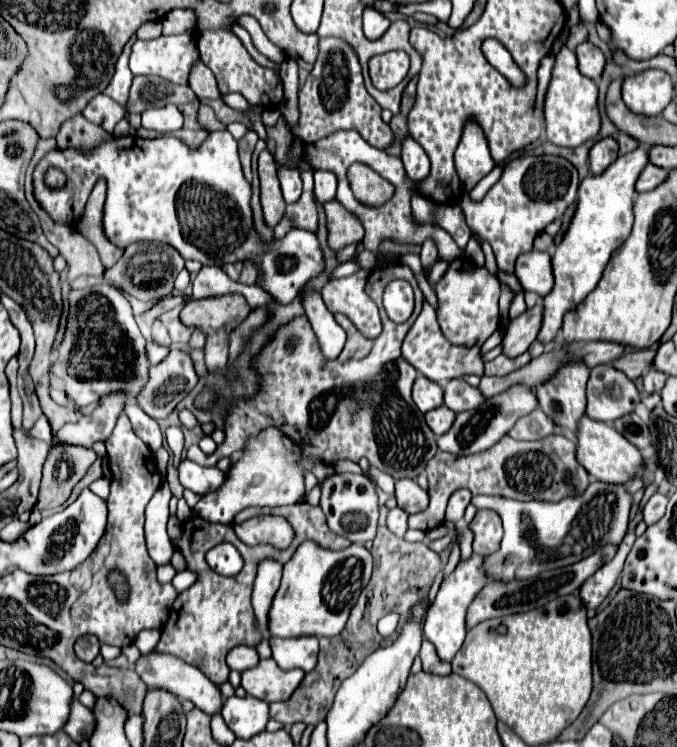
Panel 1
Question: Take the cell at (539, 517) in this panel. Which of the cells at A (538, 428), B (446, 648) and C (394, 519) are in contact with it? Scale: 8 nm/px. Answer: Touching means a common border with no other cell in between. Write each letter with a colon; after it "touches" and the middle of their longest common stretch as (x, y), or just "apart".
A: apart
B: touches (485, 570)
C: apart

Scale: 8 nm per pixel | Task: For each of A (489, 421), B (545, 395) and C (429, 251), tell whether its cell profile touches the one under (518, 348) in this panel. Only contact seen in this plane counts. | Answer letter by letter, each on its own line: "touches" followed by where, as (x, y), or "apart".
A: apart
B: apart
C: apart

